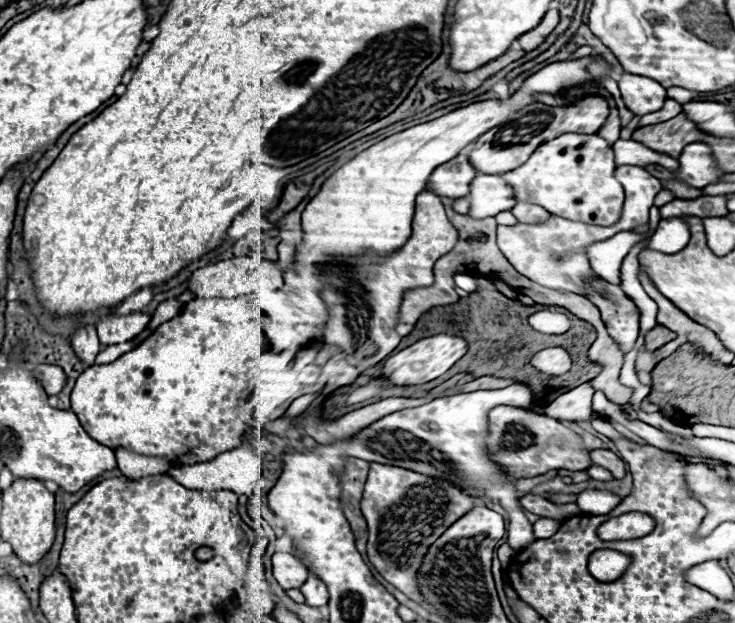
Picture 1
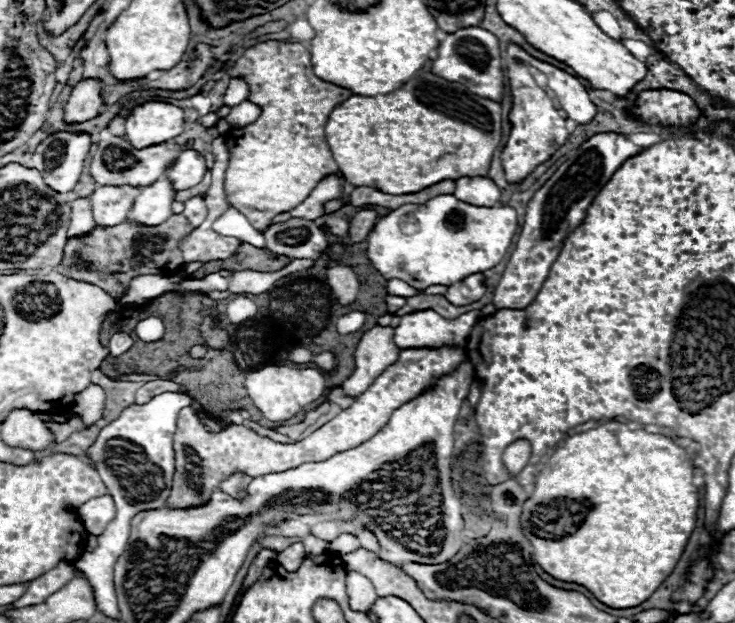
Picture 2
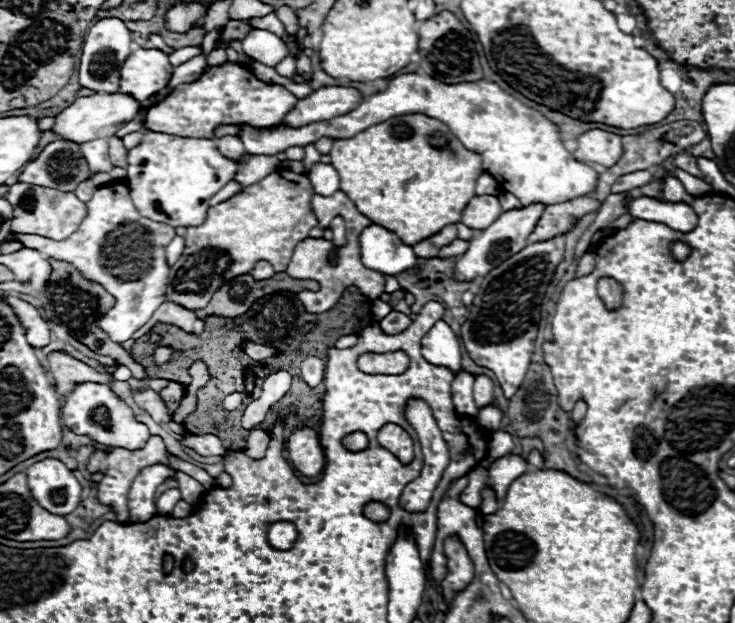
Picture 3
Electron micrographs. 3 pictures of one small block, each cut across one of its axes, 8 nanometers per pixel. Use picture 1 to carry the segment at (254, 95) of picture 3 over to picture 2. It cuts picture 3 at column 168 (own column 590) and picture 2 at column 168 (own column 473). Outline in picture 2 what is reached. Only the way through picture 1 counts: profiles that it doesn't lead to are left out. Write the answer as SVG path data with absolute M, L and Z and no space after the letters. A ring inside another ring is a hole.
M108 138L102 140L90 162L90 176L98 186L150 186L158 178L162 178L164 170L176 160L180 150L172 150L170 144L158 144L144 150L132 148L124 138Z

